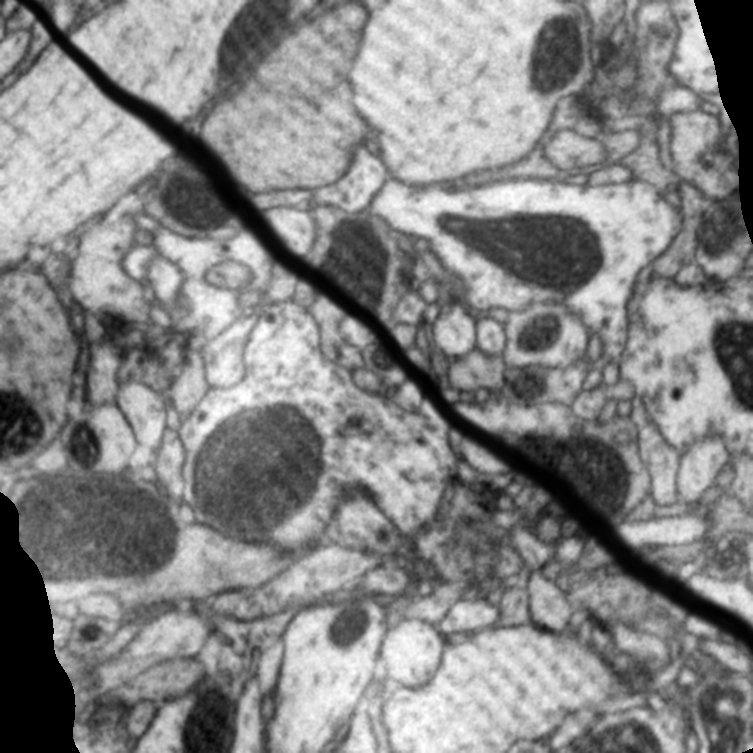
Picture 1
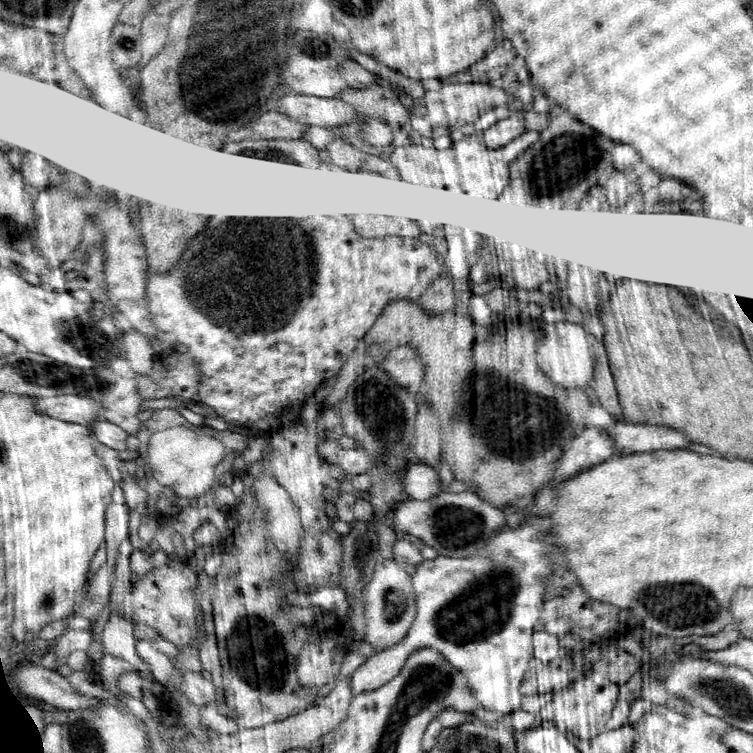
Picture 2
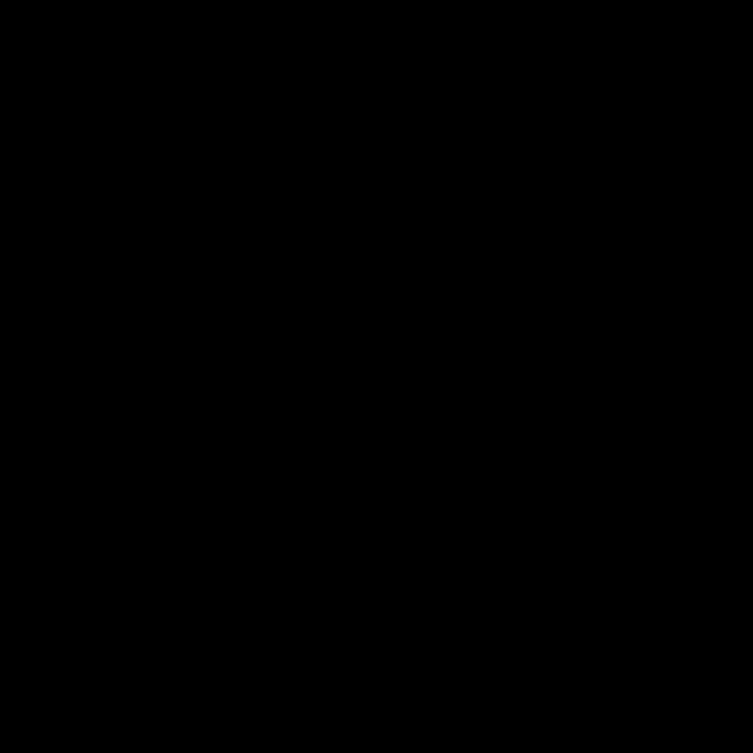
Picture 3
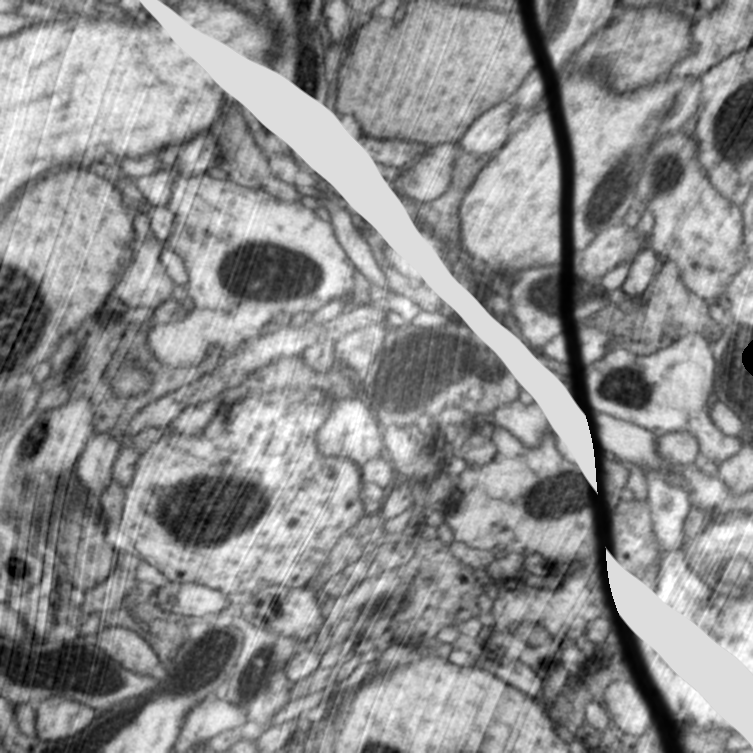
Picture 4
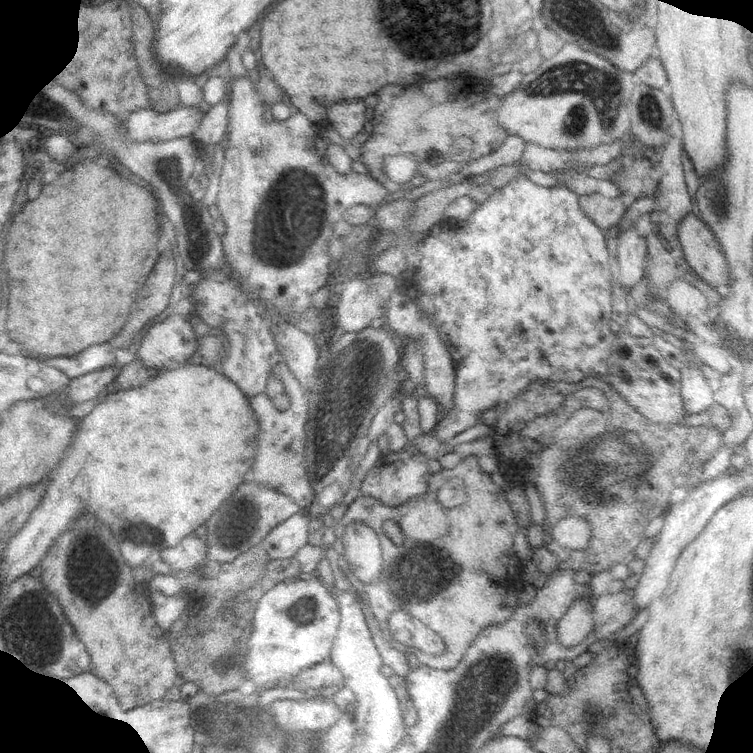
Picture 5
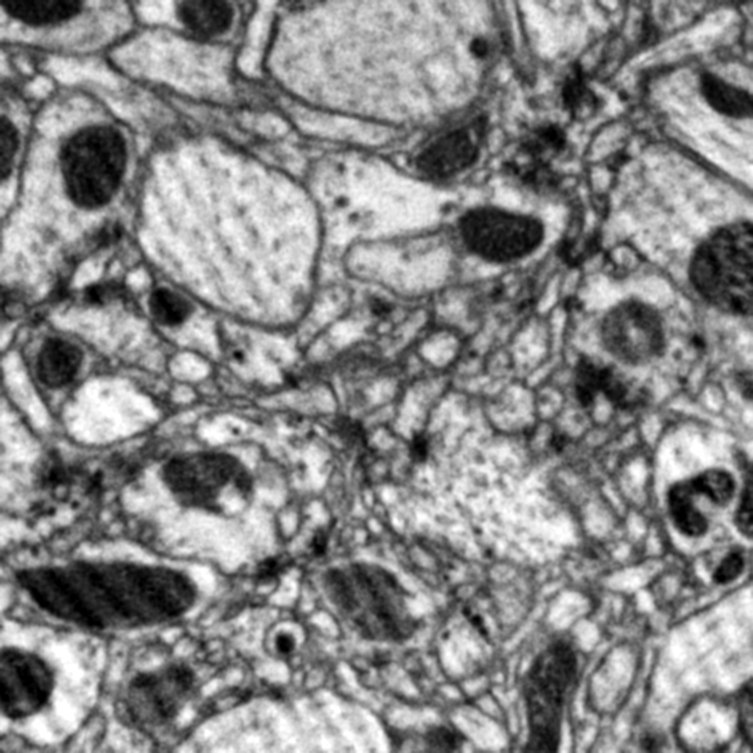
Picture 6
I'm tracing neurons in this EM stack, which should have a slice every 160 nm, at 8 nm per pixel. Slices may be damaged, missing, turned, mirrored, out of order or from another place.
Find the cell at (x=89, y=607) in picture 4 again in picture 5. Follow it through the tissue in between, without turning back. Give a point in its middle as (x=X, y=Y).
(x=602, y=214)

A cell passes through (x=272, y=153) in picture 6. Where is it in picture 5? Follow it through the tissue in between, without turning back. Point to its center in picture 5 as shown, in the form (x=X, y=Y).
(x=173, y=341)

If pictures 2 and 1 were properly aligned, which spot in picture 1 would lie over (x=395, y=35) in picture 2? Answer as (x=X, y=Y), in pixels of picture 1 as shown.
(x=45, y=369)

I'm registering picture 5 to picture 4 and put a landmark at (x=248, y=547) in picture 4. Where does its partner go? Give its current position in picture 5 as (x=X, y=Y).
(x=555, y=297)

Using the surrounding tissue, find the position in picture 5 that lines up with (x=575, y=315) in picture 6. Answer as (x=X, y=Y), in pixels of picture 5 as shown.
(x=396, y=176)

